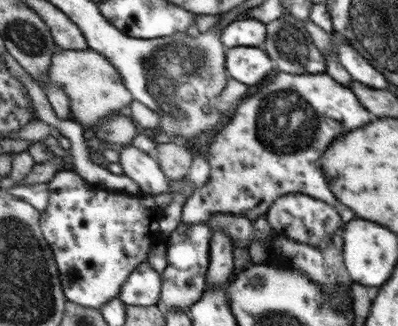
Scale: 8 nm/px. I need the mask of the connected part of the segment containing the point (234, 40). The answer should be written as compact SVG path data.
M238 17L223 26L221 31L221 40L227 48L234 46L261 47L265 37L265 25L251 17Z

